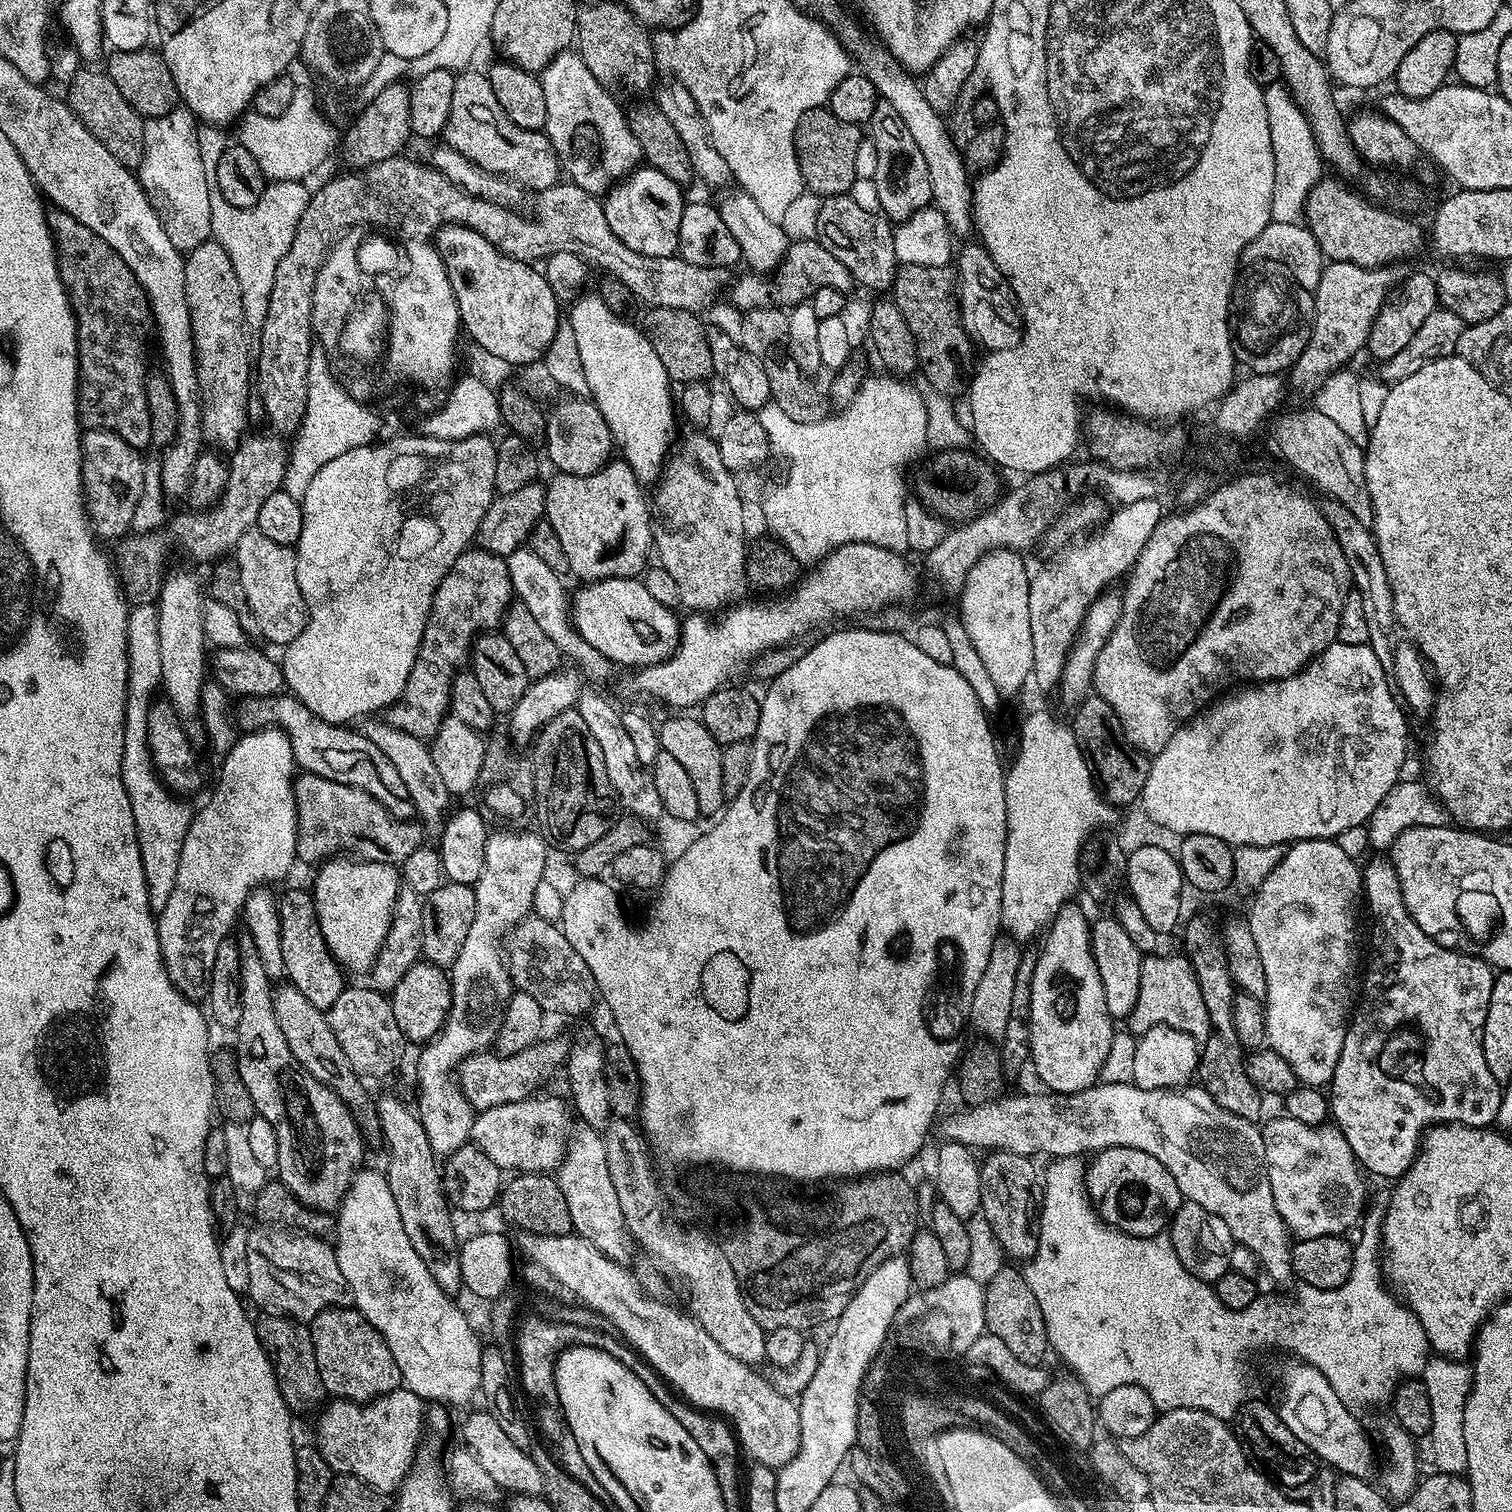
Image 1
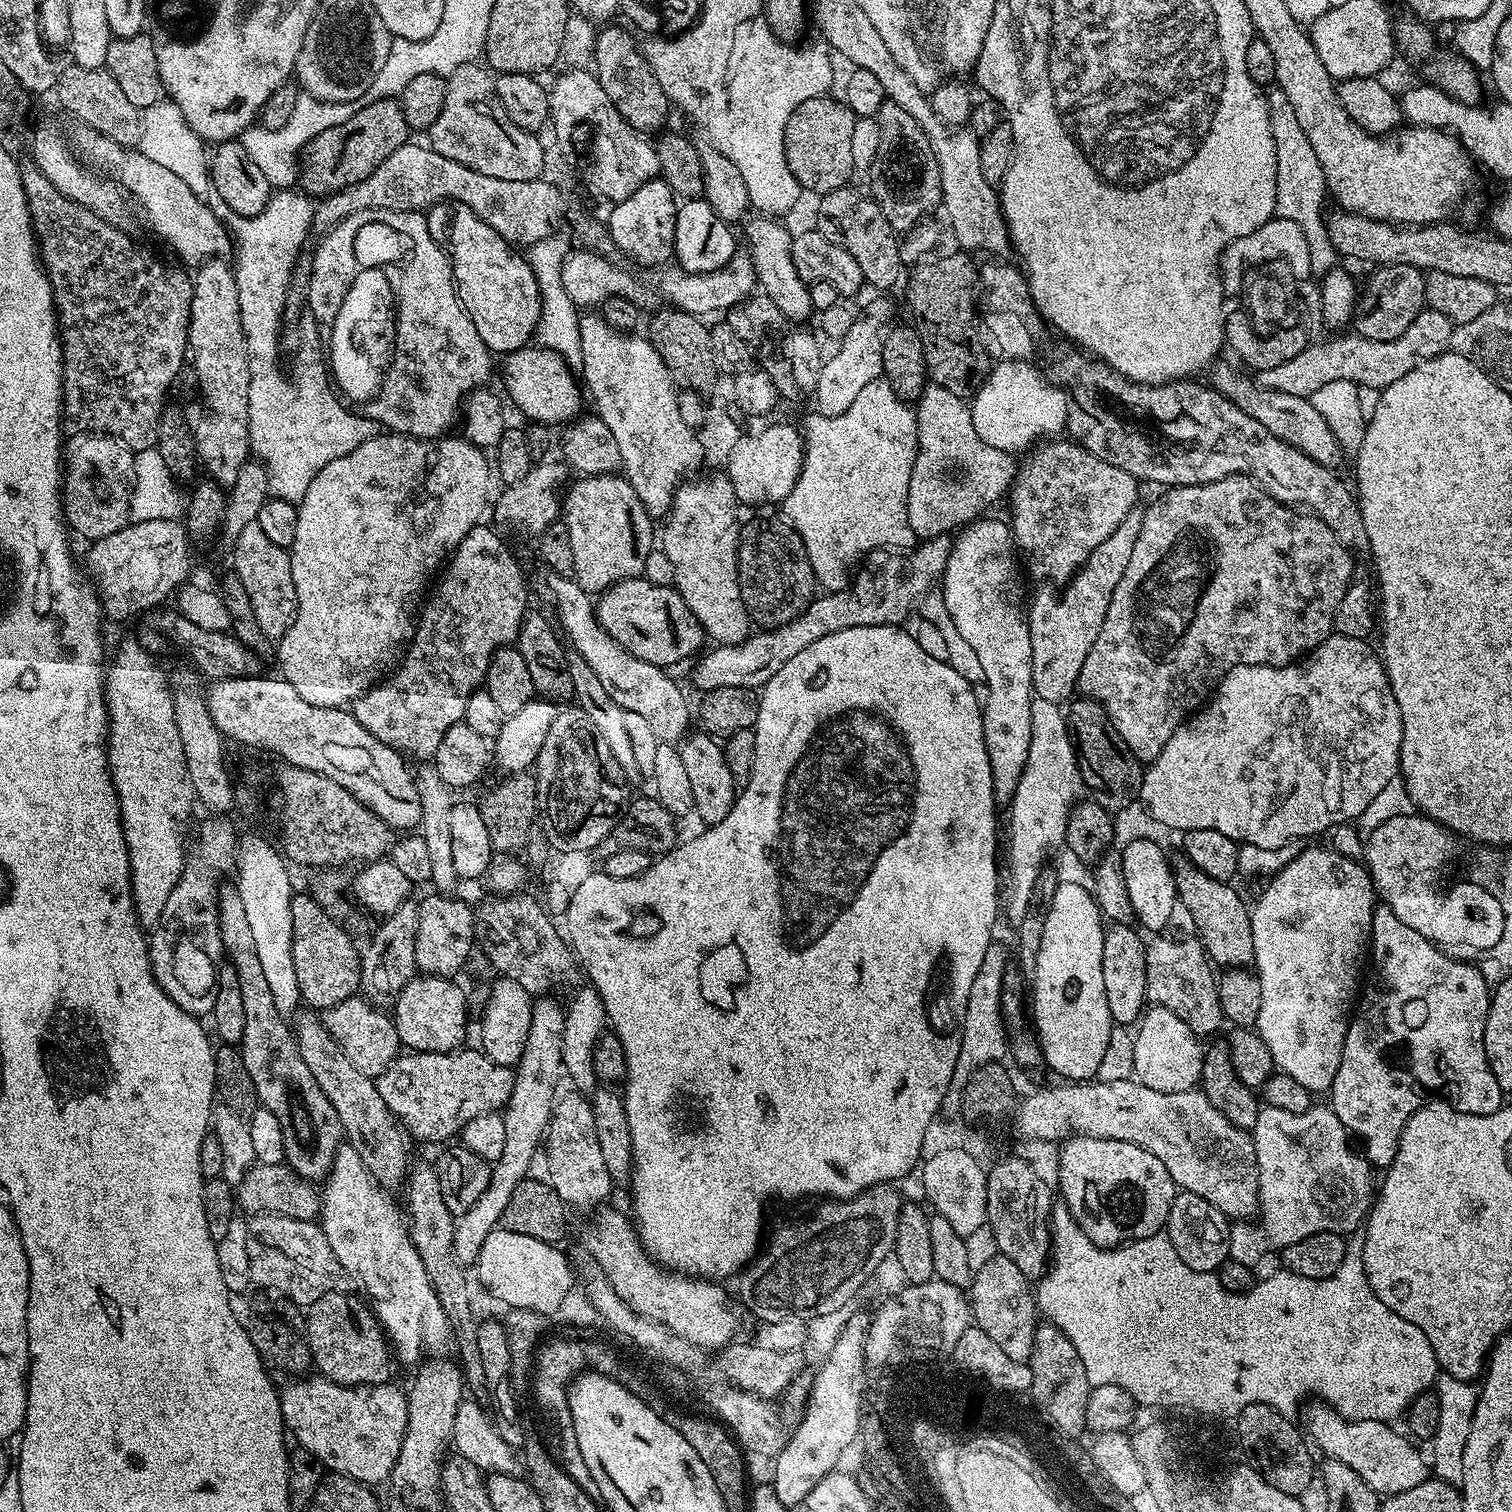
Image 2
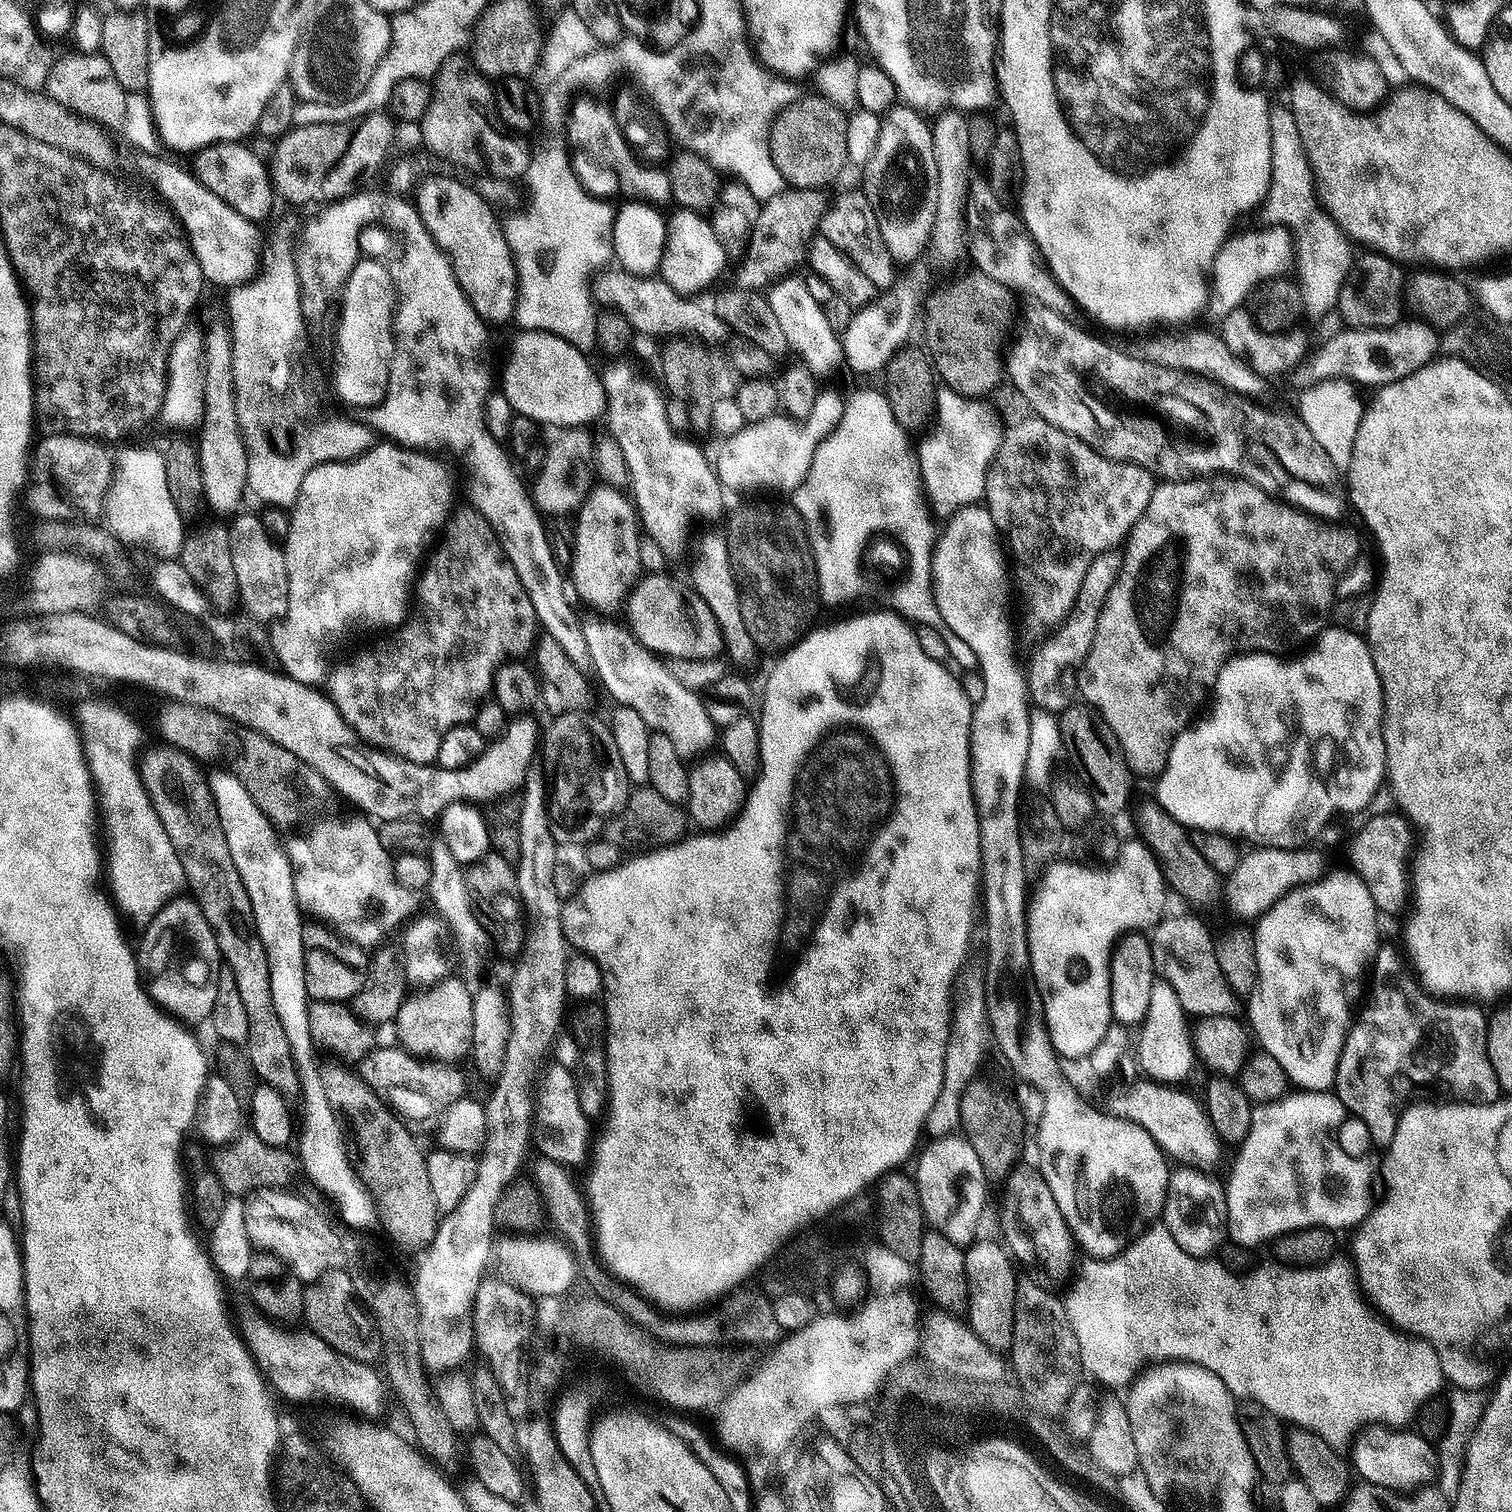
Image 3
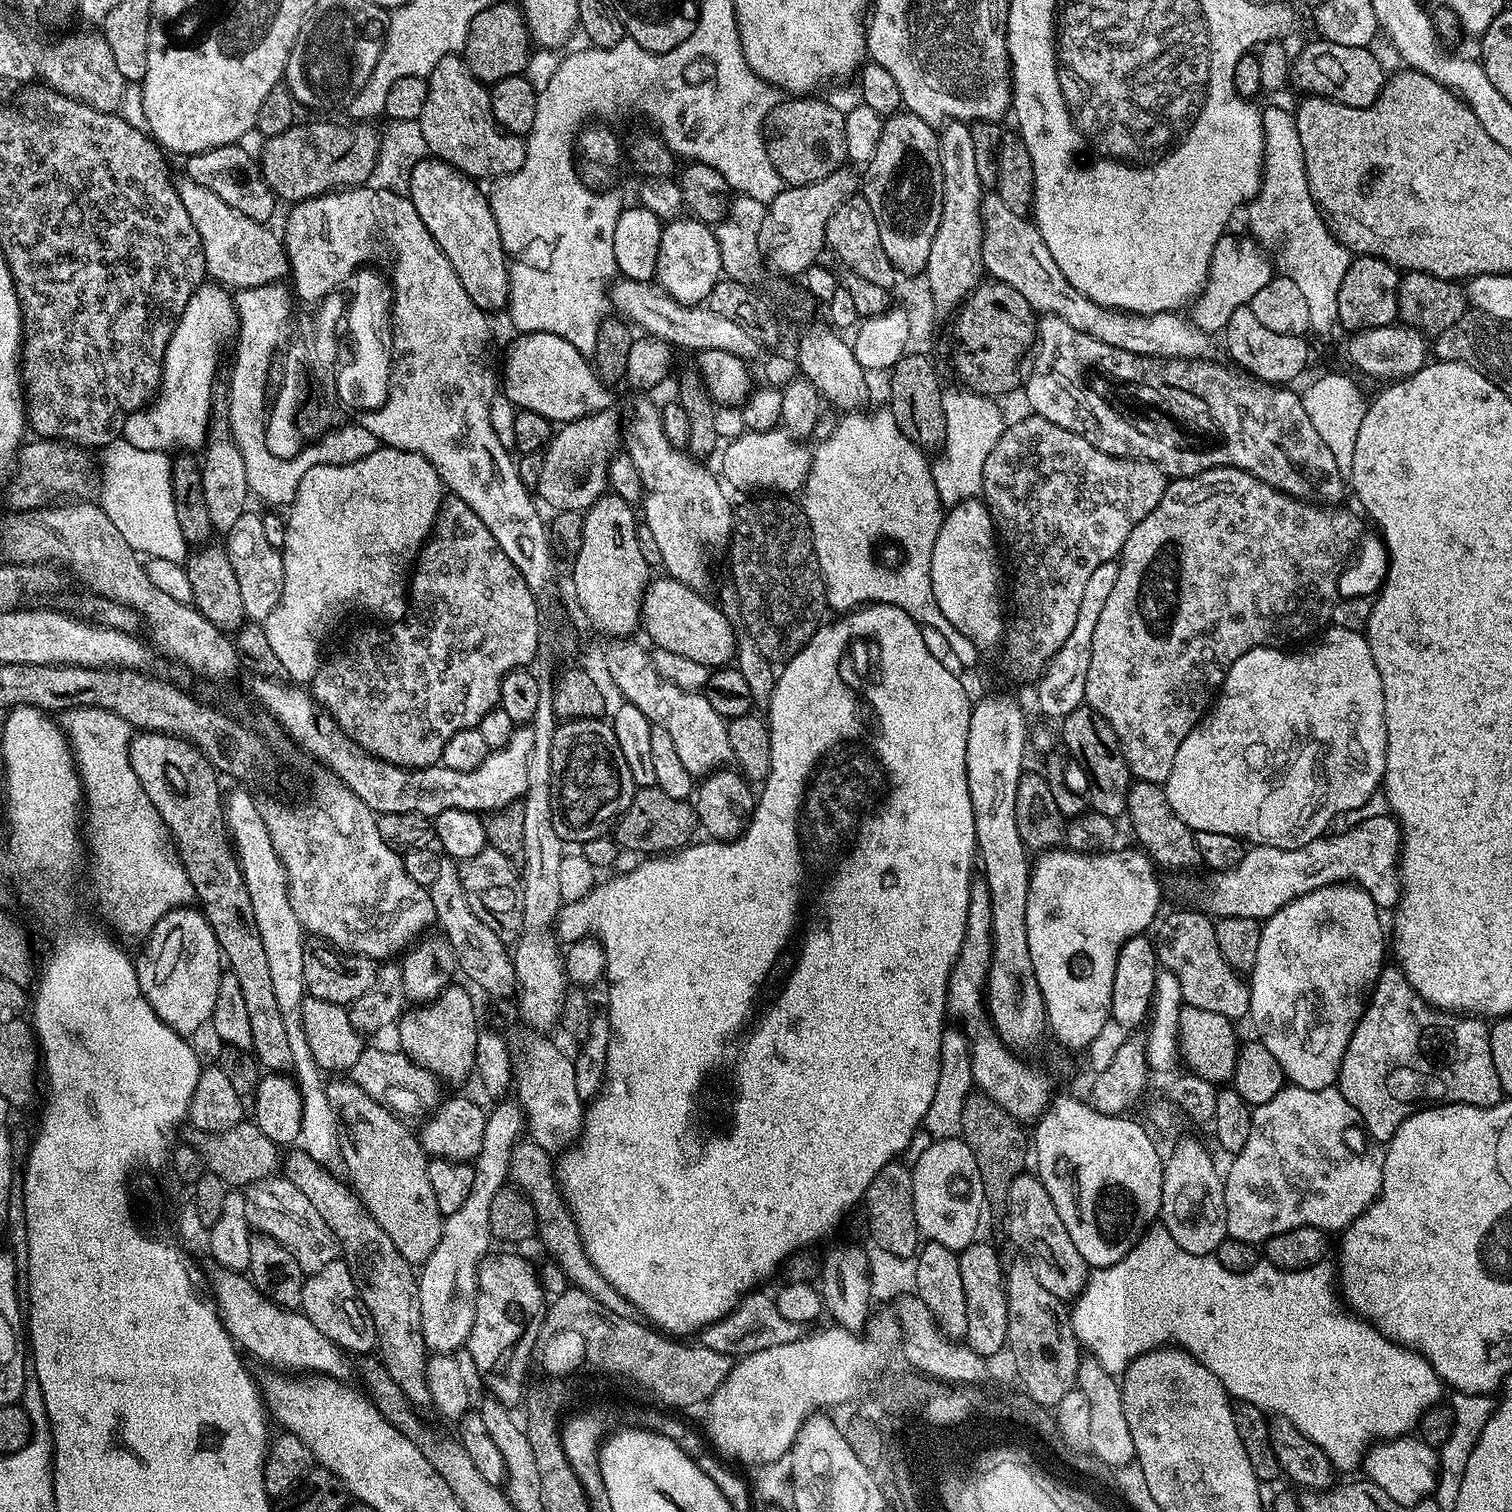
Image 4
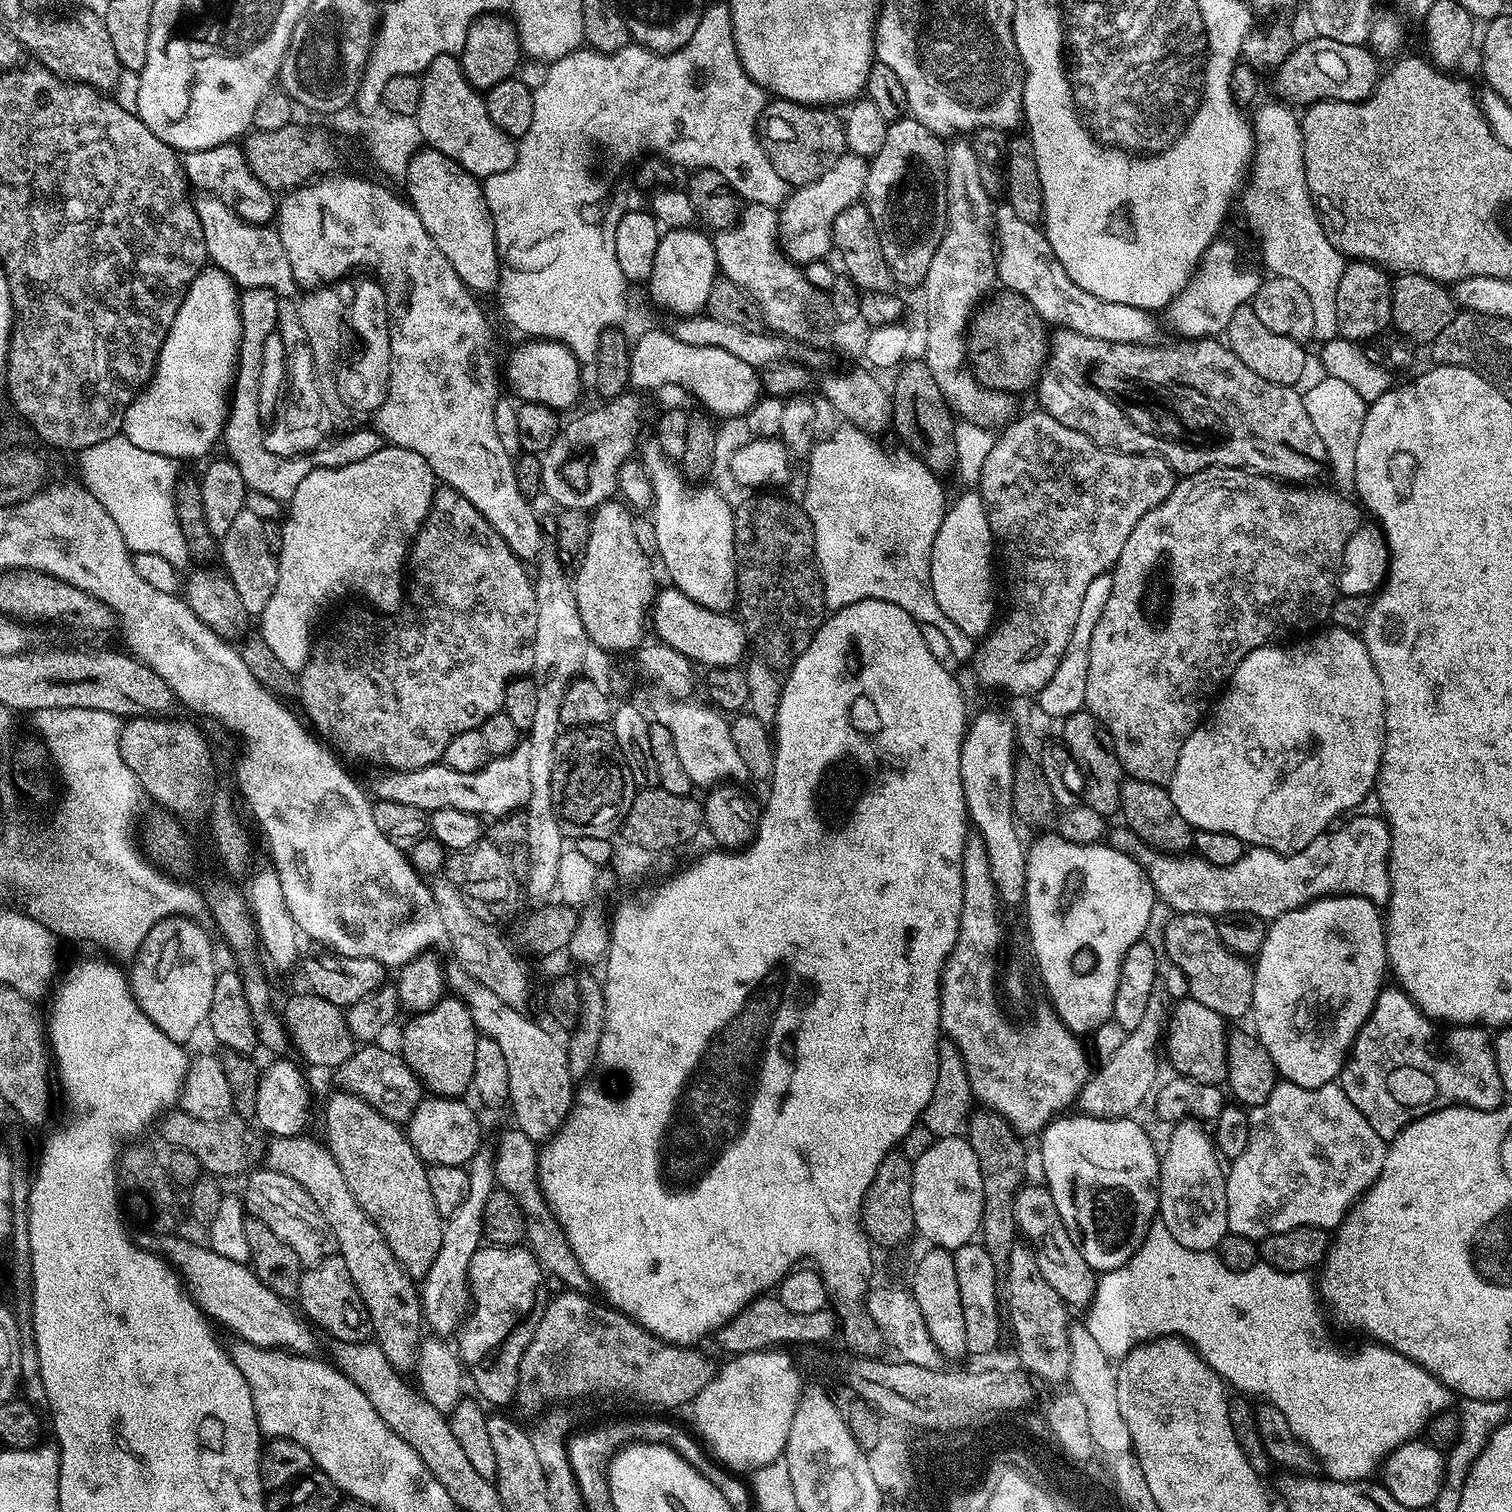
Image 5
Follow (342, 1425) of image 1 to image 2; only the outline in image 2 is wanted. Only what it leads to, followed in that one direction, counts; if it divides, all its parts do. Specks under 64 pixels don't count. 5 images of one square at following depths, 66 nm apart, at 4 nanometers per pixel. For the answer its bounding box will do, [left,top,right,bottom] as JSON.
[280,1374,408,1486]

